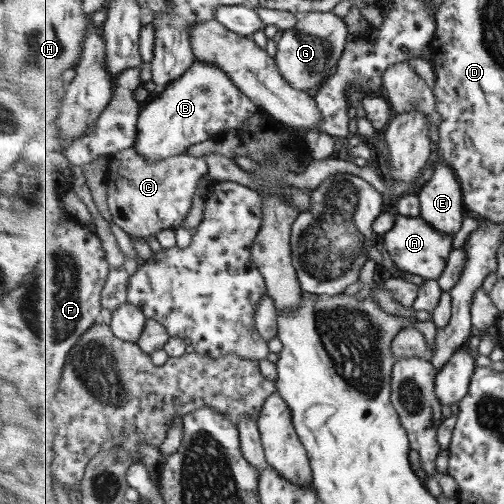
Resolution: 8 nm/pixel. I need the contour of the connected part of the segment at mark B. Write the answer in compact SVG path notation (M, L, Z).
M207 61L195 63L167 87L157 90L157 96L143 104L138 118L139 138L135 149L149 161L157 162L184 154L191 144L225 135L227 130L243 129L247 121L261 109L233 83L225 69Z

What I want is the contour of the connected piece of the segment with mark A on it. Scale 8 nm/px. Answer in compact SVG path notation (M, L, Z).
M397 214L395 226L381 237L392 261L400 268L412 275L418 275L427 280L438 280L446 271L451 252L453 251L454 234L446 234L419 217L410 217Z

